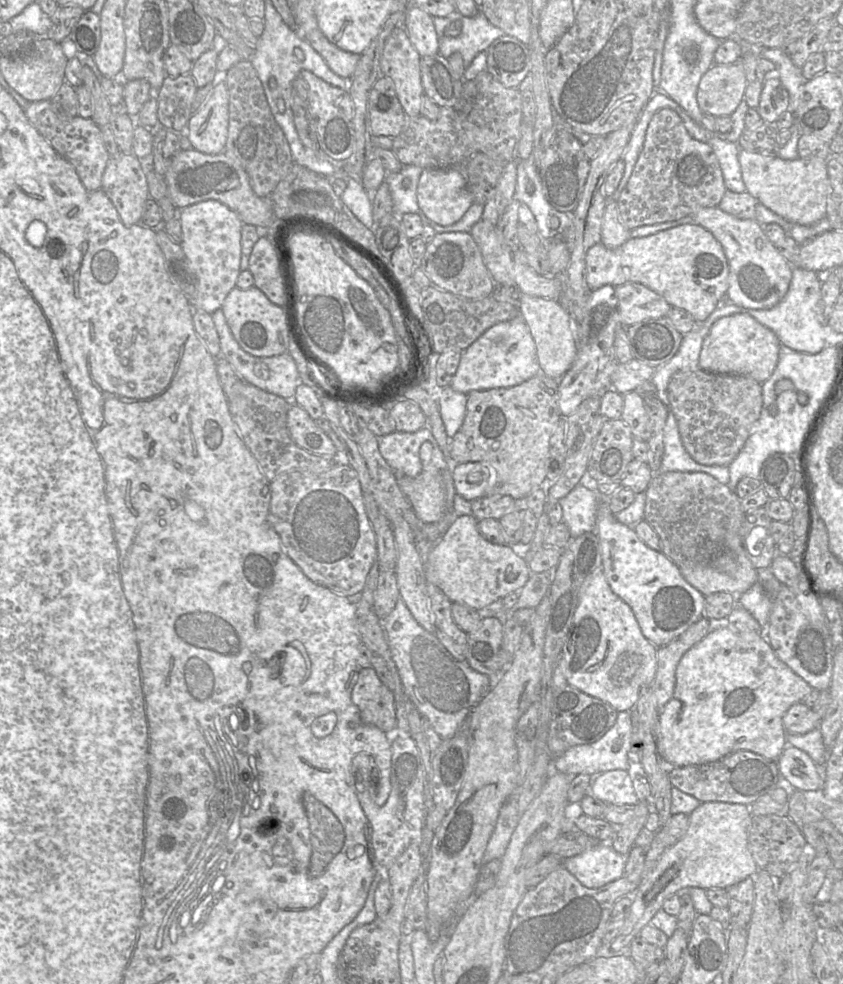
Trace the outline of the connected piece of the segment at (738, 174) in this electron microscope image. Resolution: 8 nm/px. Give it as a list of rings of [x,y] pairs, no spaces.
[[[717,136],[711,137],[707,143],[718,159],[726,189],[735,193],[745,192],[746,186],[739,163],[740,148],[738,144]]]

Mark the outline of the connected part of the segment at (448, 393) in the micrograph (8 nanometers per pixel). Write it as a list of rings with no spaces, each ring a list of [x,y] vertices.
[[[450,385],[438,386],[435,399],[446,433],[449,438],[452,438],[464,422],[468,395],[453,390]]]

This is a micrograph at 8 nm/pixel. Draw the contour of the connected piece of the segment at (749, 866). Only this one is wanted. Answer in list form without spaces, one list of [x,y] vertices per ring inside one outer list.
[[[703,802],[694,809],[689,814],[689,826],[686,834],[663,852],[651,871],[643,874],[638,888],[632,895],[633,903],[625,918],[620,934],[611,941],[610,946],[609,944],[602,944],[599,956],[629,955],[633,939],[639,936],[641,929],[650,923],[653,916],[662,908],[664,901],[668,897],[674,894],[681,896],[683,892],[687,892],[692,887],[699,887],[705,890],[713,887],[728,889],[747,877],[754,876],[758,868],[748,848],[748,834],[751,821],[750,806],[744,804]]]

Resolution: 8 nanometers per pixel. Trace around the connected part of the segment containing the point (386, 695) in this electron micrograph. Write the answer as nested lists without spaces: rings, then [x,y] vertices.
[[[362,668],[351,691],[361,720],[386,734],[396,732],[395,698],[392,691],[378,678],[374,668]]]

